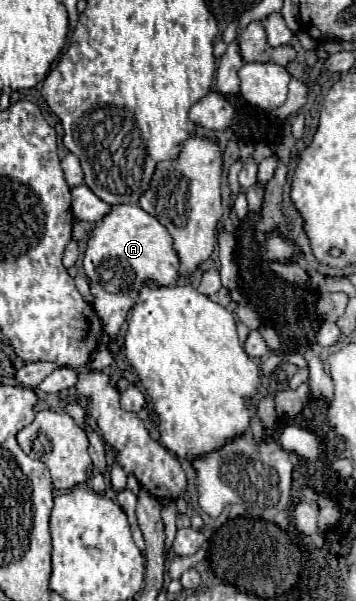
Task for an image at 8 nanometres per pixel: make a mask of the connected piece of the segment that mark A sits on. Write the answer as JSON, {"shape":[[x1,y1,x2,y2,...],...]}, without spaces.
{"shape":[[116,205,96,225,88,239,84,253,84,271,90,277,90,289,94,297,94,311,100,317,110,341,116,341,120,325,126,321,136,295,146,281,160,285,174,285,180,279,180,257,172,245,172,237,166,227,138,205]]}

